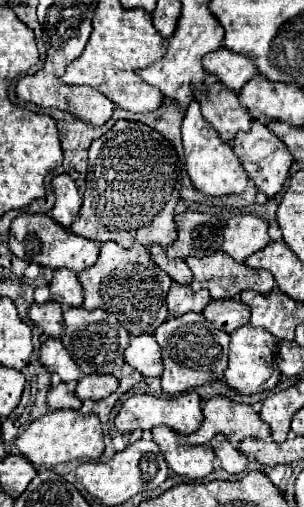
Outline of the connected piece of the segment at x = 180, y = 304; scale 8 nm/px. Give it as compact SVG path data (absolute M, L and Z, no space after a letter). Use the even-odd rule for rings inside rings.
M173 282L166 296L168 314L170 316L182 316L186 312L202 312L210 300L212 298L204 290L192 292L190 286Z

